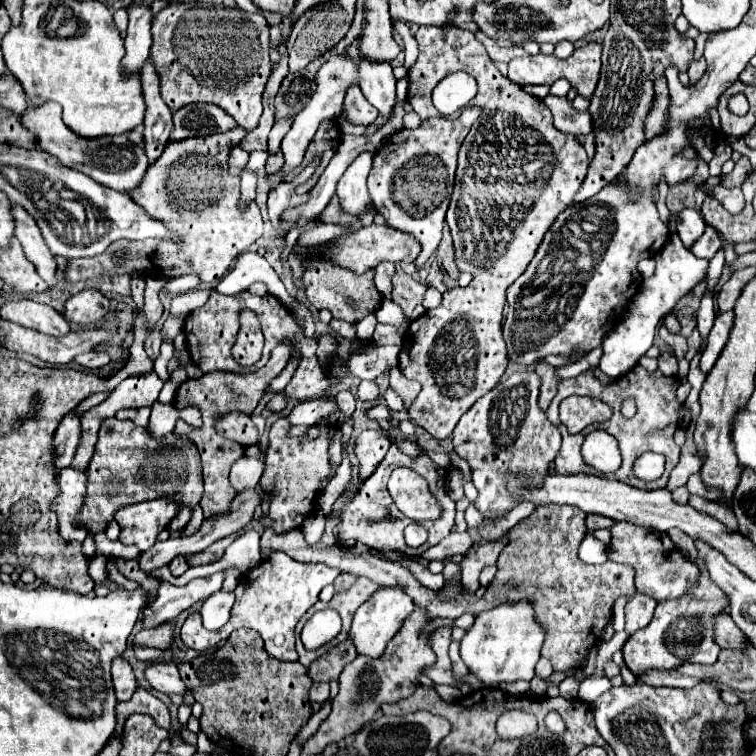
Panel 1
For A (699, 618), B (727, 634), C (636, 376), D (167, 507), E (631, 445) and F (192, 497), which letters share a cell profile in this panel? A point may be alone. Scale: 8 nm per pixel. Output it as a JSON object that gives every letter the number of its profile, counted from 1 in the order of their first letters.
{"A":1,"B":2,"C":3,"D":4,"E":3,"F":5}

